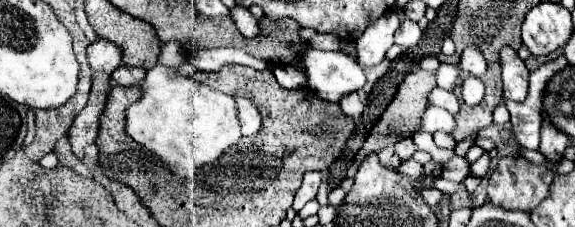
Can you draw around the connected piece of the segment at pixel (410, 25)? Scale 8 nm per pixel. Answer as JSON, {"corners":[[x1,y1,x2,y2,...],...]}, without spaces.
{"corners":[[404,19,402,25,396,29,396,35,394,35,394,43,402,45,402,47,414,47,418,41,420,41,420,27,418,23,410,21,410,19]]}

